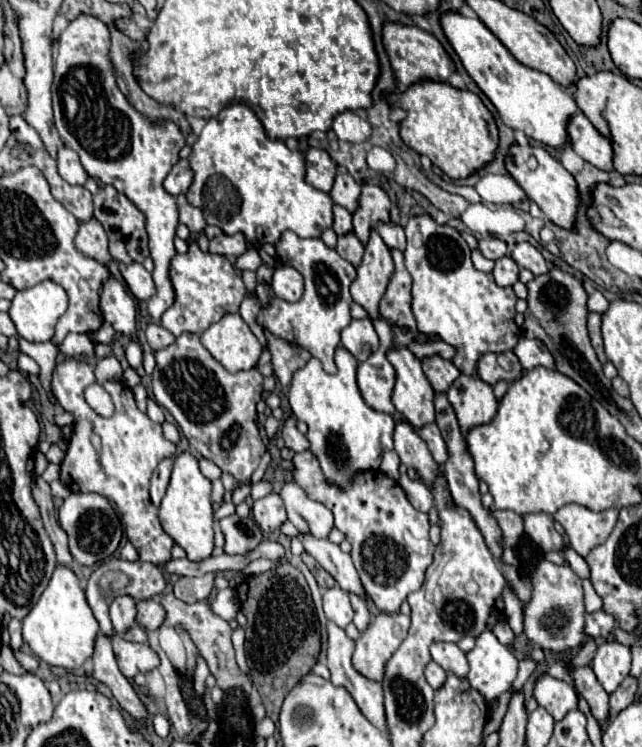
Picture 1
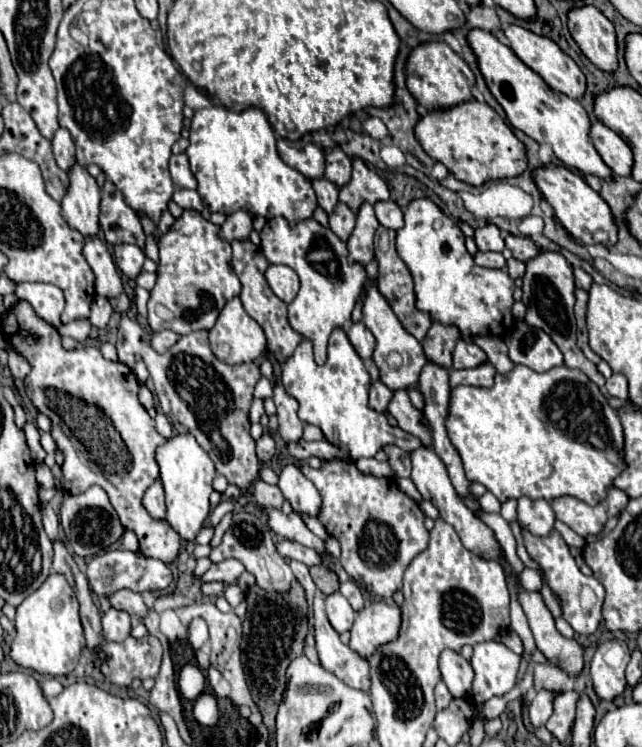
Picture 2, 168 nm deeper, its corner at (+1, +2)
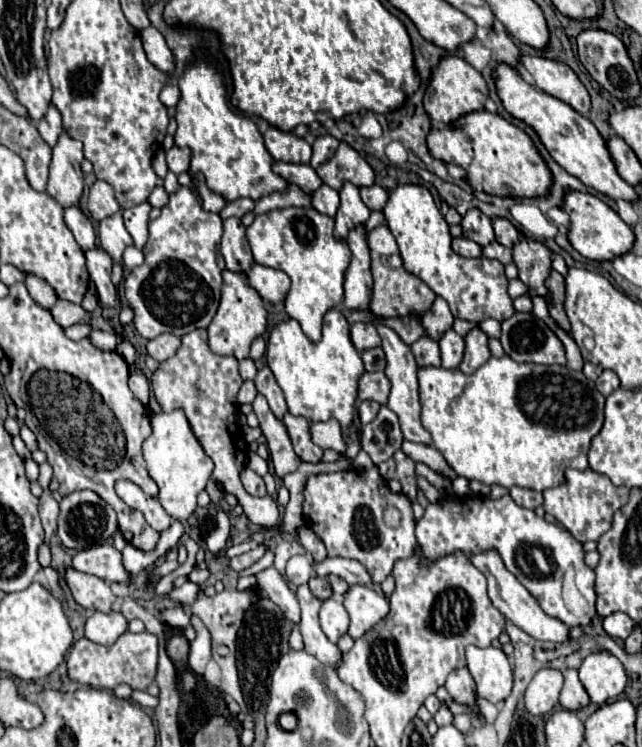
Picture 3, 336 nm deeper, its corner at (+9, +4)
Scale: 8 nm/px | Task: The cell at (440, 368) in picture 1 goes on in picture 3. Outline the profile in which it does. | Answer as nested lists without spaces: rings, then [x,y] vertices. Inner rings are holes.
[[[436,297],[432,307],[422,317],[422,325],[424,325],[426,333],[430,333],[430,337],[436,341],[442,337],[442,333],[446,329],[452,327],[452,321],[454,321],[454,317],[450,313],[450,307],[442,297]]]

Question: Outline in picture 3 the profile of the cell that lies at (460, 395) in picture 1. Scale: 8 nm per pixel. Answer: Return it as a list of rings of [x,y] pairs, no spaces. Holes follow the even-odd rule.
[[[474,327],[466,333],[466,351],[464,351],[464,361],[460,369],[464,373],[474,373],[474,369],[482,367],[490,359],[490,349],[488,349],[488,337],[480,327]]]

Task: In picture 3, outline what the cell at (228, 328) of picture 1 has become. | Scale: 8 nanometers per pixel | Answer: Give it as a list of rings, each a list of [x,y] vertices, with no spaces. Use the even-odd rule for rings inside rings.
[[[222,271],[224,285],[222,285],[222,297],[220,297],[220,307],[208,327],[208,339],[210,339],[210,349],[218,355],[232,355],[236,359],[246,359],[250,343],[266,333],[268,325],[268,311],[264,299],[258,295],[254,287],[248,285],[248,277],[244,271]]]

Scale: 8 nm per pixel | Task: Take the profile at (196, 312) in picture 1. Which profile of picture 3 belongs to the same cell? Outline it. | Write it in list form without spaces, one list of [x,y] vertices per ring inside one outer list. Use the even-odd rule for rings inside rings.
[[[180,187],[170,195],[162,215],[148,225],[150,237],[142,249],[144,263],[134,267],[124,279],[124,299],[134,311],[134,327],[144,339],[162,333],[182,337],[196,329],[206,329],[216,315],[222,287],[224,257],[218,251],[222,219],[200,207],[190,187]]]

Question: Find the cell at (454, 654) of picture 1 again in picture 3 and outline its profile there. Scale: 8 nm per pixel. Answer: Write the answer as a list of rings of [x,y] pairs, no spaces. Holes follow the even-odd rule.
[[[466,667],[450,673],[444,687],[456,703],[468,705],[470,711],[474,711],[474,713],[480,711],[478,705],[476,705],[476,683],[474,683],[474,679],[472,679],[472,675]]]

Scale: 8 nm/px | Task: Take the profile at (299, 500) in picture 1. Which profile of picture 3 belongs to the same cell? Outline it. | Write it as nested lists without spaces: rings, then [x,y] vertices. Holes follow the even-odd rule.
[[[258,393],[252,407],[254,407],[254,413],[258,415],[260,429],[266,435],[272,465],[274,465],[274,473],[278,477],[284,477],[286,473],[296,471],[298,465],[300,465],[300,457],[292,449],[292,443],[290,443],[290,437],[286,433],[284,423],[272,413],[272,409],[268,407],[268,401],[264,399],[264,395]]]

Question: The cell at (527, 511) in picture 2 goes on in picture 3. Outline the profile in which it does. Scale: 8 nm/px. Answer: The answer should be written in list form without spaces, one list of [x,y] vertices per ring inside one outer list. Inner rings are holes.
[[[510,487],[510,495],[512,499],[526,507],[526,509],[534,509],[542,503],[542,493],[540,491],[534,491],[534,489],[524,489],[524,487]]]

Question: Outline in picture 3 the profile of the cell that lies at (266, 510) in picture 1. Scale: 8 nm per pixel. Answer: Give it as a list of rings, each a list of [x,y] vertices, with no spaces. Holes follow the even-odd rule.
[[[244,467],[242,473],[240,473],[240,481],[242,481],[242,487],[246,489],[246,493],[254,495],[254,497],[264,497],[266,495],[266,487],[264,487],[264,481],[258,473],[254,473],[252,469]]]

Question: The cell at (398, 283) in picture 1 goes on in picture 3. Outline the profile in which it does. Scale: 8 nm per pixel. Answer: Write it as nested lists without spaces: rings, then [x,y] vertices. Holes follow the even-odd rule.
[[[378,225],[368,235],[370,255],[372,255],[372,295],[370,295],[370,311],[380,317],[404,317],[404,315],[424,315],[426,309],[434,303],[436,293],[416,275],[404,269],[402,255],[394,241],[394,235],[386,225]]]

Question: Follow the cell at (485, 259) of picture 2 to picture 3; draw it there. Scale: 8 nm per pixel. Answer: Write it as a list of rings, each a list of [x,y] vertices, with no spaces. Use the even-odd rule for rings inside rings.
[[[454,237],[452,239],[452,249],[462,255],[462,257],[480,257],[482,255],[482,249],[478,243],[466,239],[466,237]]]

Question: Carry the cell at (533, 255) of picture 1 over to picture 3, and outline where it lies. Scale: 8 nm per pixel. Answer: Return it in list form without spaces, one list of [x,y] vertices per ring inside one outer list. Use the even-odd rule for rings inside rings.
[[[496,217],[492,223],[494,223],[494,233],[496,233],[498,243],[502,243],[502,245],[506,245],[506,247],[512,247],[514,241],[518,241],[520,233],[518,233],[518,229],[516,229],[508,219]]]

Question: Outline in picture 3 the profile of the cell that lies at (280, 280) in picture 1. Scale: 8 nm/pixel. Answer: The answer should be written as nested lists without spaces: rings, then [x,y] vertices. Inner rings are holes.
[[[252,265],[252,269],[248,271],[248,281],[268,303],[284,301],[290,289],[290,277],[284,271],[264,265]]]

